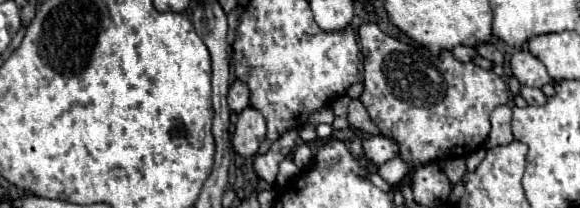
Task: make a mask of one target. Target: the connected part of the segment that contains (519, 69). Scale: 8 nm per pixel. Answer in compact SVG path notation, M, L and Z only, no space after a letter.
M525 49L511 57L511 71L513 77L517 77L517 81L525 87L543 87L545 83L551 83L545 65Z

